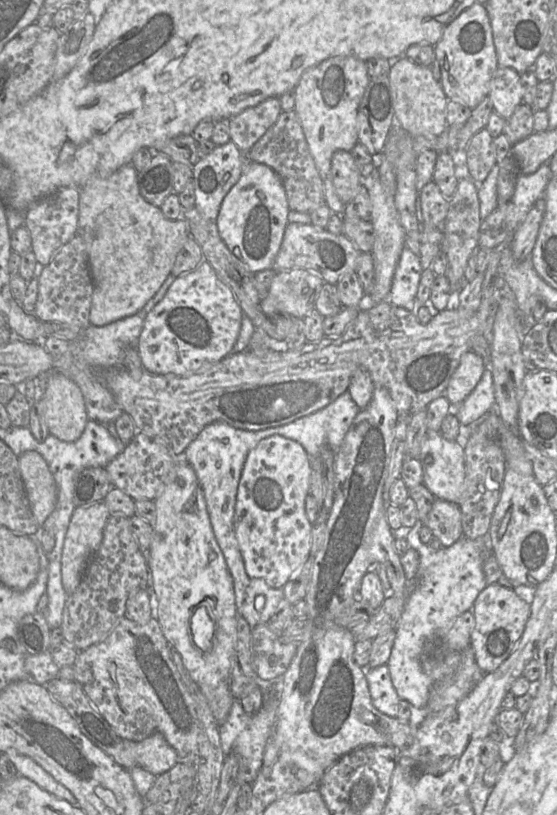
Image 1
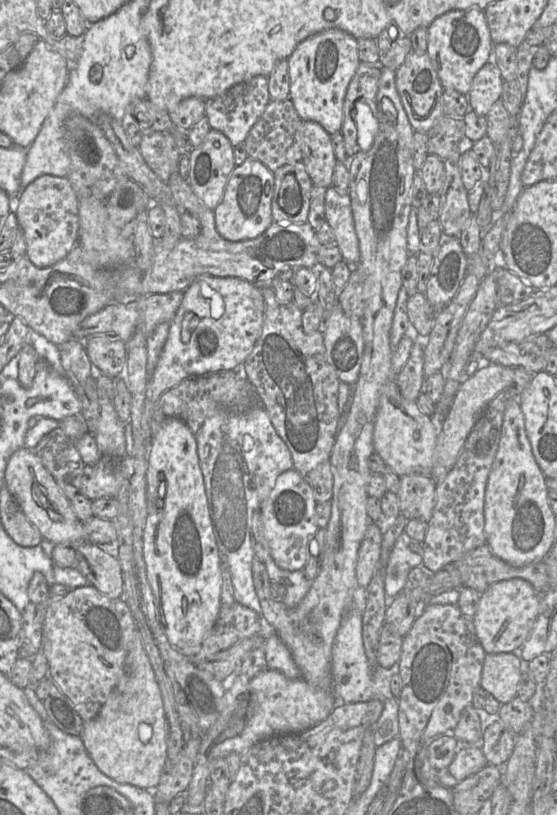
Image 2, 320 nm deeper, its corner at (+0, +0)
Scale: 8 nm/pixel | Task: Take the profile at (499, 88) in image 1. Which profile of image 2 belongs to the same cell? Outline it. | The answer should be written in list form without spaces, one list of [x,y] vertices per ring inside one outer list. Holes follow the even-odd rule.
[[[487,62],[475,74],[467,94],[469,109],[486,116],[492,105],[501,99],[503,77],[495,63]]]

